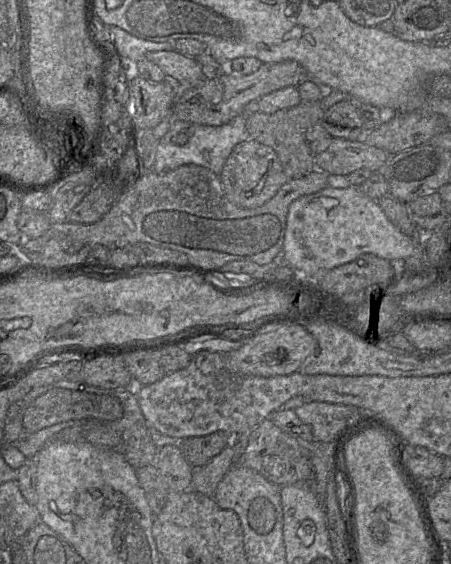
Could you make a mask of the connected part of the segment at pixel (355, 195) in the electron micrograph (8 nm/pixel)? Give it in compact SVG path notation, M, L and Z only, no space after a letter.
M350 185L346 188L327 186L319 192L294 200L289 206L282 248L283 259L289 266L304 271L310 281L315 273L327 272L337 266L349 263L365 253L374 254L392 262L402 262L414 252L414 240L403 234L387 218L377 200L372 200L364 194L359 186Z

